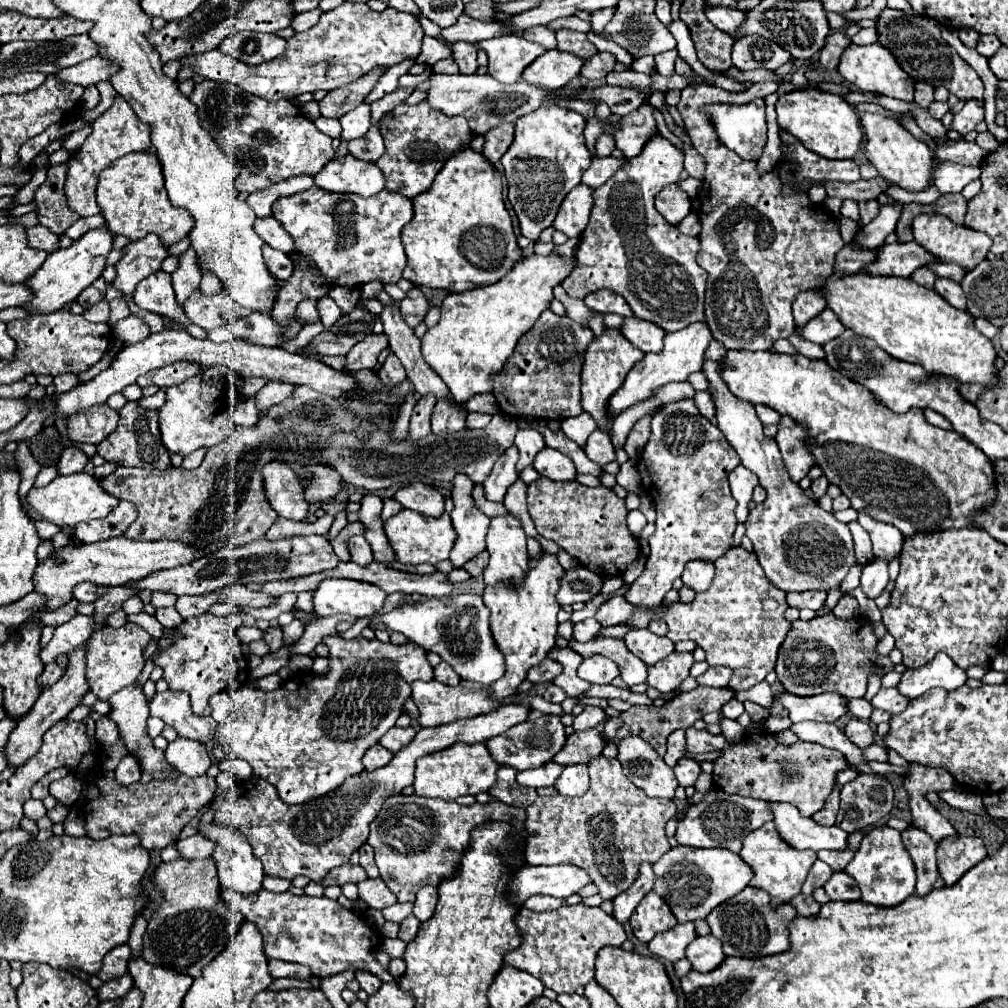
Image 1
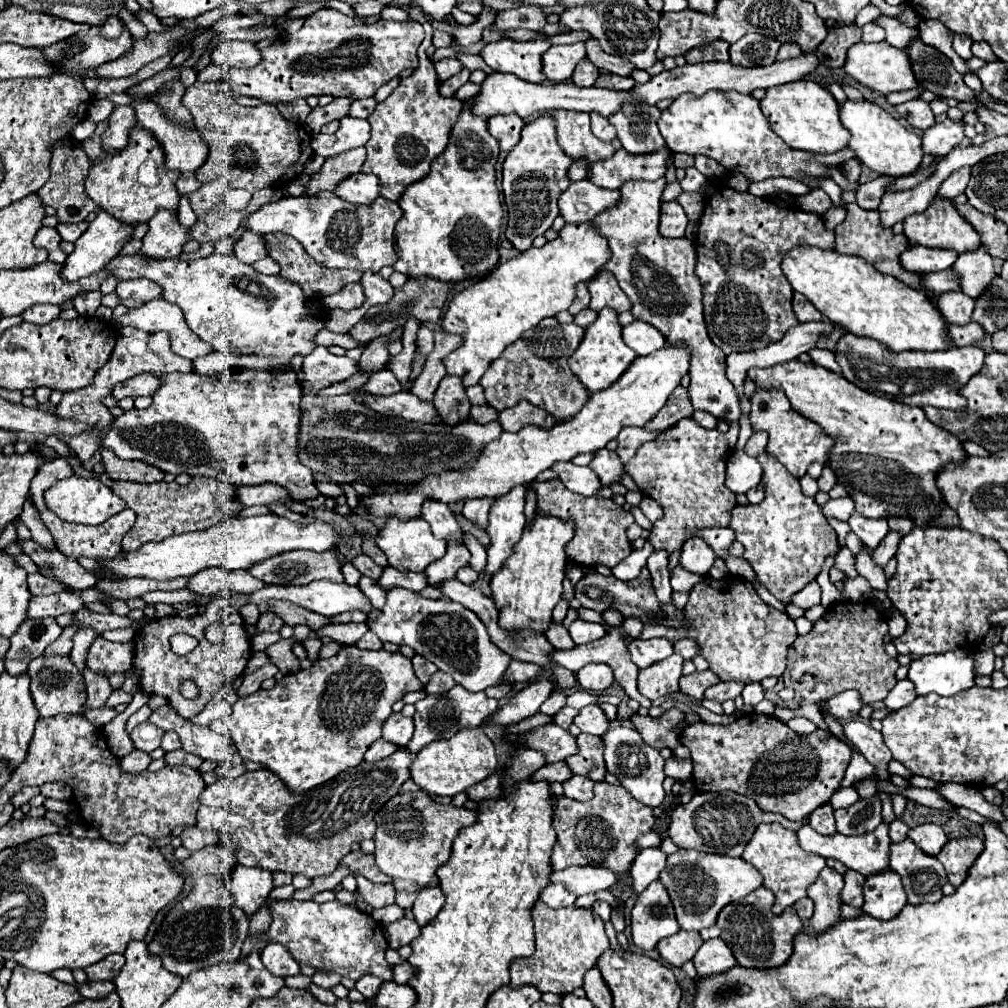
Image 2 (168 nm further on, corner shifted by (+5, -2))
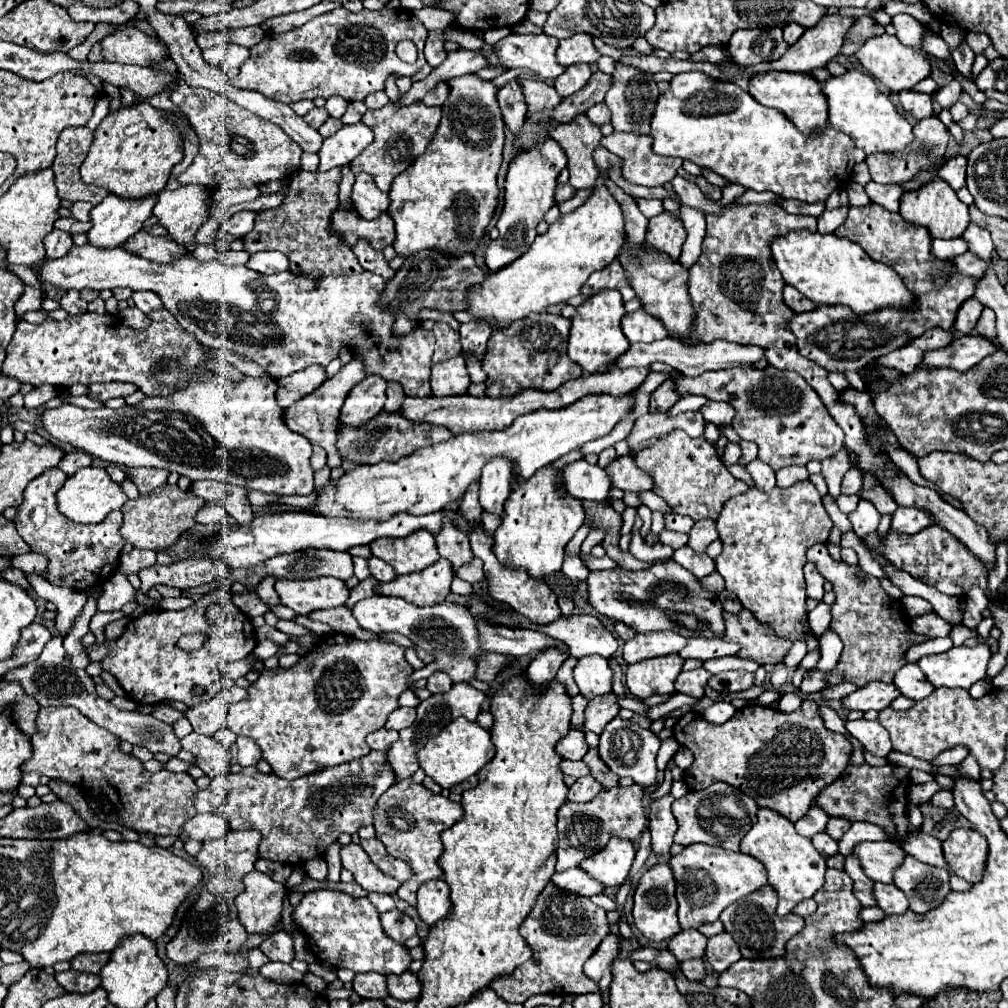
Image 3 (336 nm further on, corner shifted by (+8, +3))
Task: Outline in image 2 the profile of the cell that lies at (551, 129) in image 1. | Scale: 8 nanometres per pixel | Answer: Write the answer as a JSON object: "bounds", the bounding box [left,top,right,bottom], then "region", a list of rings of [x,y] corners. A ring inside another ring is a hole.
{"bounds":[503,116,571,252],"region":[[[543,116],[521,130],[519,144],[509,152],[503,164],[503,194],[509,212],[505,238],[517,252],[529,250],[533,240],[551,228],[553,220],[559,216],[557,198],[571,184],[567,176],[571,164],[571,158],[567,158],[563,148],[557,144],[553,118]]]}

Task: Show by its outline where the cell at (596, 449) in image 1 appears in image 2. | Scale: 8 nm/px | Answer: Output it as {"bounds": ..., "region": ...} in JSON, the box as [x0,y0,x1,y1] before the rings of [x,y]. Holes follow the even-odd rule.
{"bounds":[589,448,625,486],"region":[[[607,448],[599,450],[599,454],[595,454],[595,458],[589,466],[591,466],[591,470],[597,472],[603,486],[611,486],[611,484],[619,482],[621,476],[625,474],[625,466],[619,460],[619,456]]]}

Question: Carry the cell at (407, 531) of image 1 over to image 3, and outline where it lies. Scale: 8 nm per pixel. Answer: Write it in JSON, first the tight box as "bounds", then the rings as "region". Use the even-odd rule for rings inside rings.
{"bounds":[370,529,440,575],"region":[[[420,529],[420,533],[412,533],[412,537],[376,539],[372,541],[370,549],[374,557],[392,565],[398,575],[422,571],[440,559],[436,541],[426,529]]]}

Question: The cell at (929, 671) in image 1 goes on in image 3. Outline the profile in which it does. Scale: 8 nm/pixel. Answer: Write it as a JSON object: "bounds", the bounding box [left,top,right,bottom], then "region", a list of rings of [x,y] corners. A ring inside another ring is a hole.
{"bounds":[916,645,990,689],"region":[[[988,645],[976,647],[952,647],[938,655],[926,655],[916,661],[926,679],[934,687],[962,687],[970,689],[976,681],[986,677],[986,665],[990,659]]]}

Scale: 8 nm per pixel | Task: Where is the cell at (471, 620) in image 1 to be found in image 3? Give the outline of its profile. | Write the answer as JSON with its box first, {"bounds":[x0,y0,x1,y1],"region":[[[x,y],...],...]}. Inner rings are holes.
{"bounds":[352,595,484,683],"region":[[[374,595],[368,599],[358,601],[352,607],[352,615],[356,617],[358,625],[370,633],[400,633],[408,637],[416,647],[422,647],[428,651],[434,661],[430,669],[422,669],[422,677],[428,677],[434,671],[444,671],[450,675],[454,683],[468,683],[476,677],[478,669],[478,657],[484,655],[484,649],[480,645],[480,633],[476,627],[476,619],[470,613],[466,605],[442,601],[436,605],[412,605],[404,601],[402,597],[384,597]]]}

